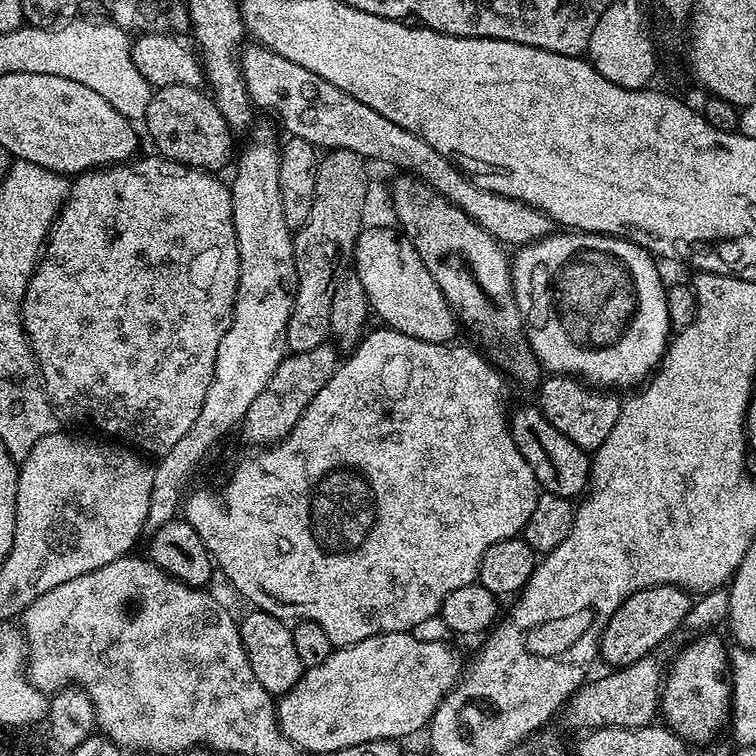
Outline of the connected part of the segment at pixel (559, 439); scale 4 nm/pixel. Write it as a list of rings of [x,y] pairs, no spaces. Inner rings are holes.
[[[535,403],[511,409],[508,428],[512,431],[514,446],[518,446],[530,470],[534,470],[534,478],[540,483],[543,491],[569,498],[580,498],[585,495],[592,474],[589,453],[583,448],[574,446],[574,442],[566,438],[566,434],[554,430],[552,423],[544,417],[544,413]]]

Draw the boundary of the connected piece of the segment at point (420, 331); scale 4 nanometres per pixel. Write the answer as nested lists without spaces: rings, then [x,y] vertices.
[[[395,227],[364,228],[356,239],[355,260],[354,271],[361,279],[368,307],[381,325],[435,344],[446,344],[453,339],[458,317],[403,231]]]

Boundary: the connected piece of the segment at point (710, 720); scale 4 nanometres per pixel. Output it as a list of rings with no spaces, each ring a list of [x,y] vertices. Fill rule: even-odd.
[[[700,634],[692,640],[680,653],[676,656],[676,661],[667,669],[666,675],[663,677],[662,687],[659,692],[659,715],[664,720],[663,723],[671,728],[677,736],[685,741],[691,740],[708,740],[720,727],[729,719],[730,713],[733,711],[732,699],[732,682],[730,679],[729,667],[729,649],[724,646],[718,637],[712,636],[716,634]]]

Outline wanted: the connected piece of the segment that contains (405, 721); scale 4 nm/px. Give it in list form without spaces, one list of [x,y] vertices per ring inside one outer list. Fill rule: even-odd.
[[[383,632],[377,636],[366,638],[357,644],[337,647],[330,654],[330,658],[326,658],[326,662],[322,662],[313,668],[305,668],[303,674],[300,676],[300,681],[286,695],[279,697],[276,709],[276,721],[280,723],[282,734],[291,744],[295,744],[301,753],[332,752],[332,754],[339,754],[344,748],[365,744],[371,740],[399,741],[401,739],[400,736],[412,736],[419,728],[420,731],[427,729],[432,716],[436,712],[436,707],[456,687],[462,676],[460,660],[452,653],[452,648],[449,644],[443,640],[419,641],[418,638],[412,636],[411,632]]]

